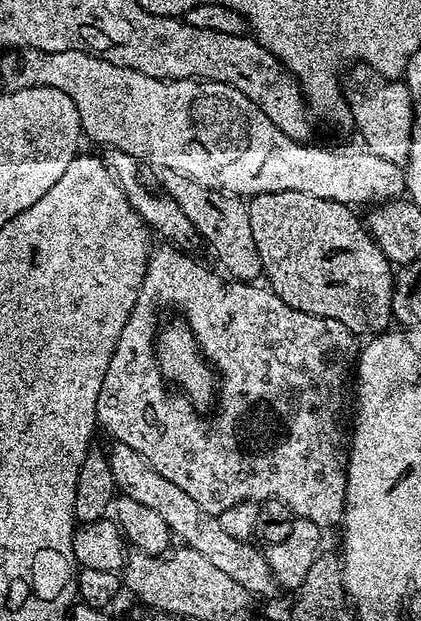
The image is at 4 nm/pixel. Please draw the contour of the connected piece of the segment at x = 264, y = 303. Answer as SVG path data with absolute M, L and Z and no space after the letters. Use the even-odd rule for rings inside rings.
M171 245L157 246L148 258L148 268L142 289L138 293L138 301L126 321L126 329L122 329L122 337L118 337L118 345L114 349L114 357L110 357L110 365L106 369L106 377L102 381L102 389L98 393L98 405L96 406L96 422L101 428L104 427L113 436L115 442L122 445L130 445L130 449L135 449L137 453L142 453L166 477L166 481L174 481L178 489L182 489L202 509L209 511L211 515L219 516L232 505L239 503L251 503L253 501L263 501L266 499L277 499L282 501L292 511L293 516L314 521L321 529L328 529L341 522L344 517L344 498L348 488L348 448L350 446L349 436L346 434L346 419L344 423L344 402L350 399L350 384L354 379L354 368L358 358L358 339L353 335L342 321L330 321L322 317L314 317L310 313L302 313L286 301L282 301L267 286L257 285L255 282L242 283L239 281L227 281L223 283L214 272L208 267L203 267L200 263L192 260L191 254L185 253L178 247ZM163 307L173 307L176 311L184 314L183 322L192 331L196 344L200 346L200 352L204 358L212 364L217 372L224 374L224 384L218 387L218 406L215 408L216 416L212 420L204 419L201 412L193 407L188 396L177 393L170 389L163 375L160 373L158 362L158 334L156 335L156 318L160 315Z

